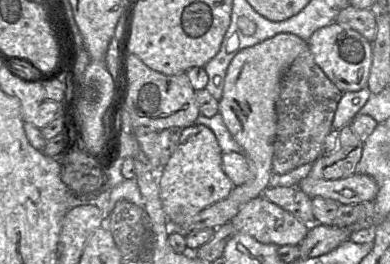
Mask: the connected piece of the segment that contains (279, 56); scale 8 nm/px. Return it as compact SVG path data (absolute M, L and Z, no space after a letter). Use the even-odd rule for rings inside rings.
M279 33L254 46L241 50L231 60L226 76L219 113L241 152L248 159L252 176L244 184L235 186L231 193L180 225L171 225L171 231L180 231L184 236L192 231L216 229L229 222L240 208L253 198L262 196L269 187L272 176L273 143L277 127L276 100L281 79L293 60L307 47L308 43L292 33Z

